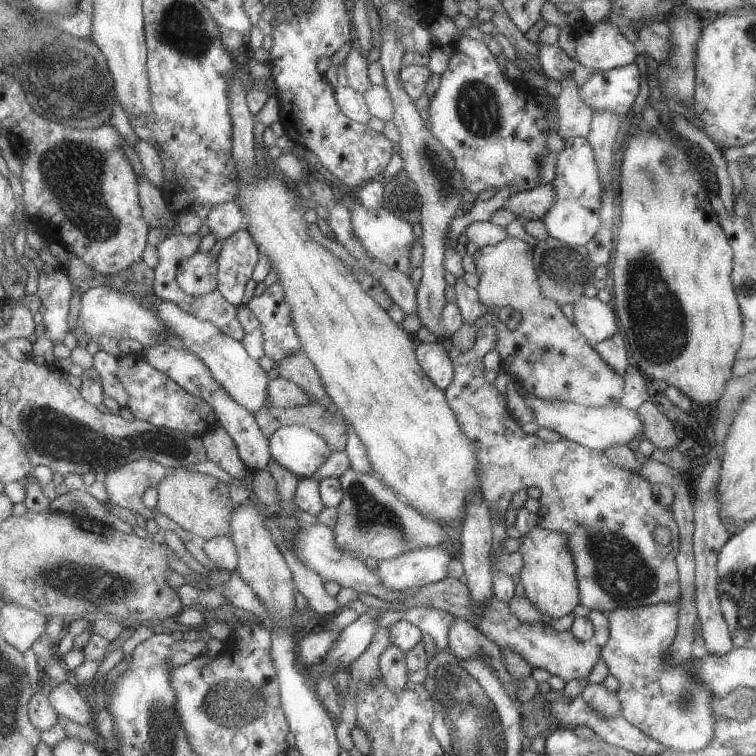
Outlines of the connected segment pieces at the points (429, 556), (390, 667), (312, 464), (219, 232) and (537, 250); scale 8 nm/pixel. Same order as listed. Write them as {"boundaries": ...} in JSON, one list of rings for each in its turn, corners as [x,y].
{"boundaries":[[[[444,545],[407,552],[399,558],[383,560],[377,570],[381,584],[391,592],[407,592],[447,579],[454,556]]],[[[389,645],[380,656],[378,664],[381,677],[387,682],[387,686],[391,686],[393,692],[399,692],[407,686],[409,683],[407,656],[399,646]]],[[[305,424],[279,428],[270,439],[274,460],[301,479],[313,476],[332,456],[328,441]]],[[[236,201],[217,204],[209,214],[207,225],[216,240],[228,240],[233,234],[248,229],[246,215],[241,210],[241,204]]],[[[548,237],[545,240],[537,240],[532,247],[532,258],[536,276],[539,278],[540,292],[559,306],[566,303],[573,305],[573,302],[577,302],[579,296],[583,295],[583,290],[595,279],[593,276],[595,266],[592,265],[587,250],[583,246],[568,246]]]]}

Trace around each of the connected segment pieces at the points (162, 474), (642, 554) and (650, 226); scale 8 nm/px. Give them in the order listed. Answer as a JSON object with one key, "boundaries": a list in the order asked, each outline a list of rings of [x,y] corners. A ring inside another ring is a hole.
{"boundaries":[[[[147,458],[111,470],[103,482],[106,500],[139,514],[143,521],[152,520],[155,514],[145,506],[143,496],[149,488],[158,488],[170,471],[171,468]]],[[[495,326],[481,327],[477,333],[477,340],[474,346],[461,351],[457,346],[452,344],[451,337],[445,342],[441,342],[441,345],[447,354],[451,356],[451,360],[455,364],[455,378],[454,382],[445,390],[445,395],[449,400],[449,404],[453,406],[453,412],[457,412],[457,420],[461,422],[461,426],[465,428],[465,434],[471,438],[473,446],[475,446],[475,452],[477,452],[477,458],[479,458],[479,468],[477,468],[477,474],[479,474],[479,480],[481,480],[481,488],[483,488],[483,497],[486,499],[486,503],[490,507],[490,511],[495,516],[505,516],[506,506],[512,495],[520,489],[528,489],[529,487],[538,488],[541,491],[541,496],[537,499],[539,502],[539,510],[537,510],[537,526],[541,528],[547,528],[551,532],[561,532],[565,534],[565,540],[567,540],[567,548],[569,549],[569,556],[571,556],[574,565],[575,579],[577,580],[577,589],[579,594],[579,604],[589,611],[597,610],[603,614],[611,612],[611,610],[621,609],[633,609],[637,607],[643,607],[646,605],[658,604],[659,602],[677,602],[680,596],[680,589],[678,586],[679,574],[677,573],[677,566],[675,565],[675,556],[678,552],[678,528],[675,520],[673,519],[672,506],[664,506],[660,504],[653,496],[653,481],[647,481],[641,478],[638,473],[633,473],[627,470],[618,468],[599,450],[587,449],[572,441],[562,439],[558,442],[544,442],[539,440],[537,436],[531,434],[523,434],[520,428],[521,424],[516,422],[513,415],[506,408],[505,396],[502,396],[502,389],[499,383],[490,384],[485,380],[485,356],[497,349],[497,342],[499,342],[499,330]],[[657,526],[664,526],[671,534],[671,541],[669,544],[663,546],[654,541],[652,532]]],[[[662,130],[651,132],[651,134],[637,134],[635,138],[624,142],[621,165],[619,166],[619,198],[621,202],[621,210],[616,219],[618,226],[617,238],[614,243],[613,258],[611,258],[611,278],[613,279],[613,308],[617,322],[625,336],[627,336],[627,356],[629,356],[629,364],[633,364],[635,368],[641,370],[643,374],[653,379],[662,380],[667,385],[675,386],[680,392],[683,392],[692,402],[698,406],[709,406],[719,402],[723,398],[725,384],[727,380],[732,378],[731,366],[735,359],[735,352],[741,345],[742,324],[741,314],[739,312],[738,303],[735,292],[731,283],[732,272],[732,251],[728,244],[728,239],[719,227],[717,214],[711,207],[709,201],[709,193],[705,188],[703,180],[698,176],[698,171],[691,159],[685,154],[683,147],[672,142],[673,139],[669,134]]]]}

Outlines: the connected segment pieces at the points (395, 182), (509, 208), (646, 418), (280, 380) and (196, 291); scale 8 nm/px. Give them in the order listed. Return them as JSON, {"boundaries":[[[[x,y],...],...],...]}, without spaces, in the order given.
{"boundaries":[[[[402,172],[386,180],[384,208],[412,224],[421,223],[423,202],[417,184]]],[[[538,184],[531,190],[521,190],[509,194],[505,199],[504,210],[519,220],[541,220],[543,214],[553,206],[553,186]]],[[[643,402],[635,410],[643,423],[645,439],[649,440],[655,449],[671,450],[677,446],[673,424],[651,402]]],[[[277,377],[269,382],[269,406],[282,408],[295,408],[314,404],[313,398],[295,382],[284,377]]],[[[198,252],[181,264],[177,281],[185,294],[200,298],[218,291],[219,272],[219,255],[214,258],[209,252]]]]}

